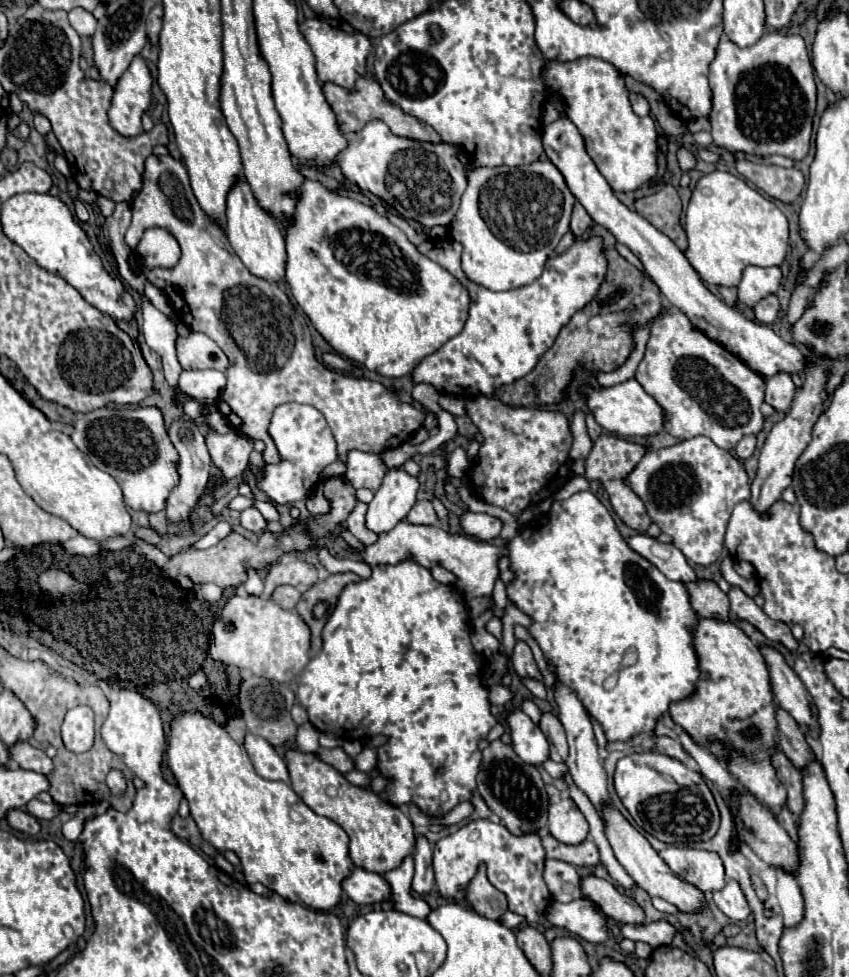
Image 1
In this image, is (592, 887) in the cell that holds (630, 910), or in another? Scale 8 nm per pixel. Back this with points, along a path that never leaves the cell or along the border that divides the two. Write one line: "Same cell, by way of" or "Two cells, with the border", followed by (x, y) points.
Same cell, by way of (615, 896)

